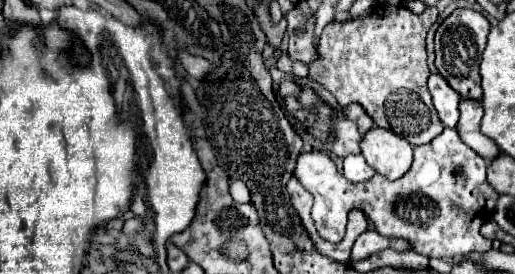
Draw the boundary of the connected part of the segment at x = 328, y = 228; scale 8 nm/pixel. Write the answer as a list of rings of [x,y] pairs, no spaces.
[[[444,128],[440,136],[430,140],[428,144],[414,148],[414,164],[412,168],[398,180],[386,180],[384,176],[376,174],[372,180],[362,184],[350,184],[344,176],[336,172],[336,164],[318,150],[312,152],[300,152],[296,160],[294,178],[300,180],[300,184],[314,196],[312,206],[312,220],[316,224],[318,234],[324,240],[340,242],[346,228],[346,218],[352,208],[360,208],[374,224],[376,230],[386,238],[402,238],[406,240],[414,252],[426,256],[426,258],[456,258],[470,250],[488,250],[492,248],[492,242],[486,240],[478,230],[484,222],[484,218],[490,216],[490,212],[496,206],[498,194],[486,180],[486,162],[482,156],[478,156],[472,148],[468,148],[458,132],[454,128]]]

